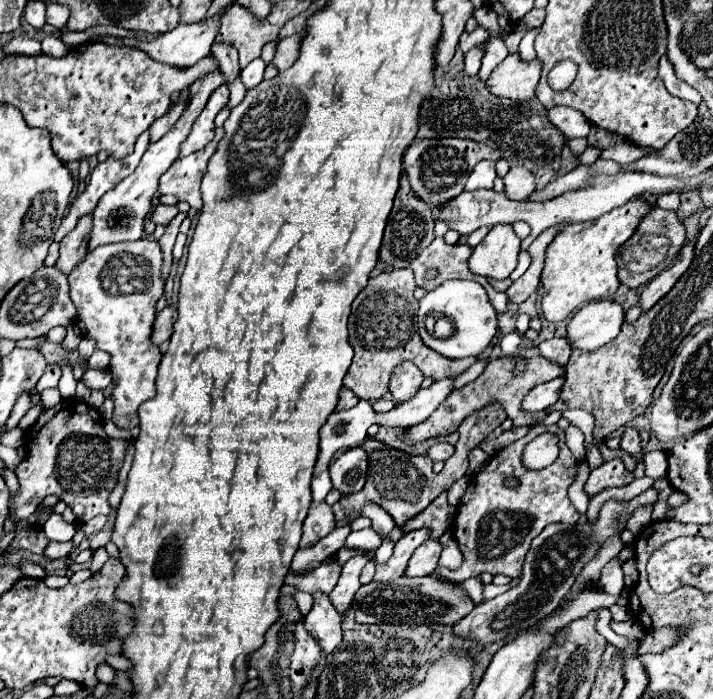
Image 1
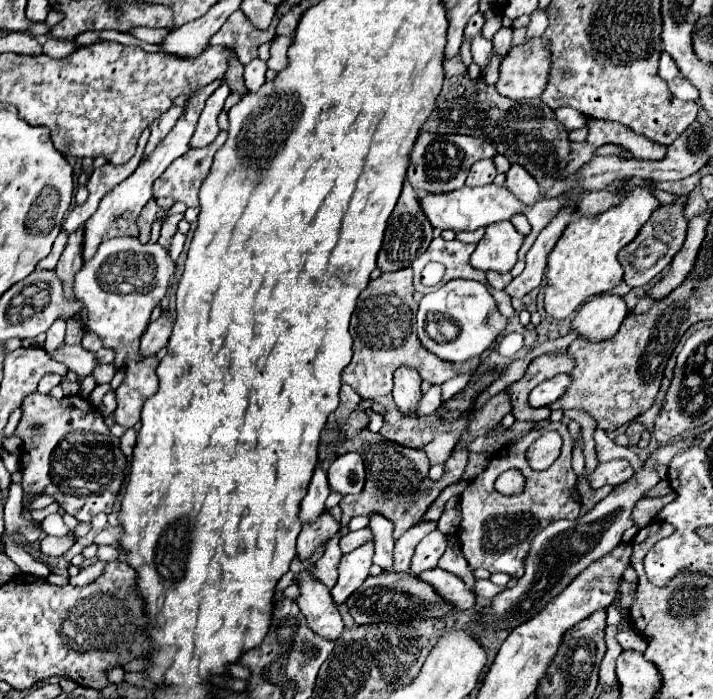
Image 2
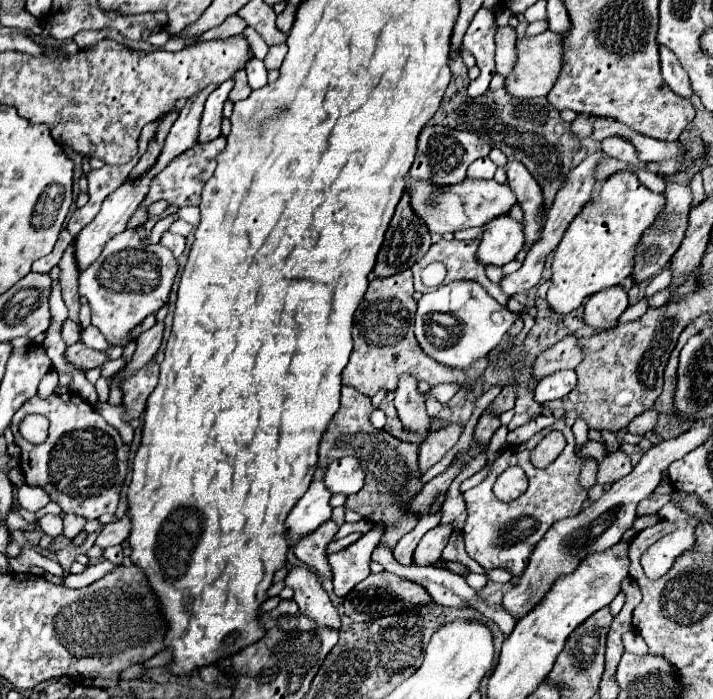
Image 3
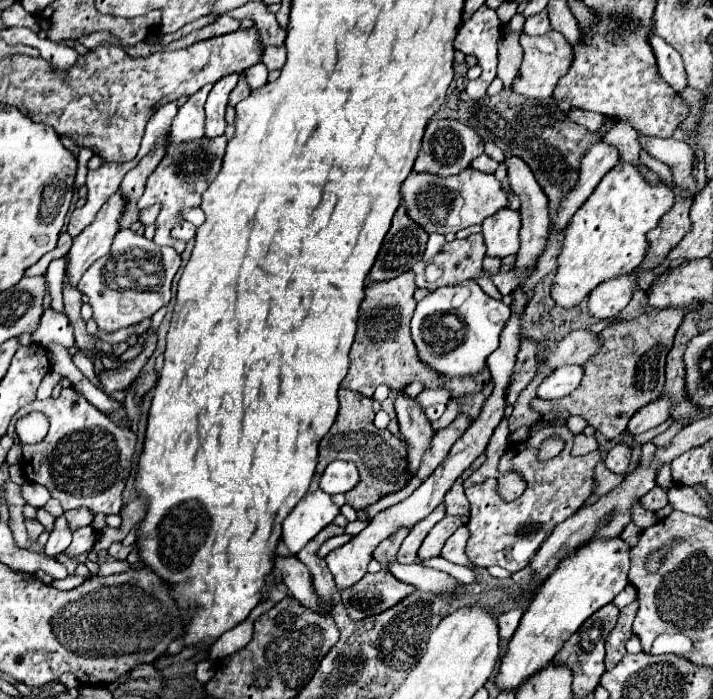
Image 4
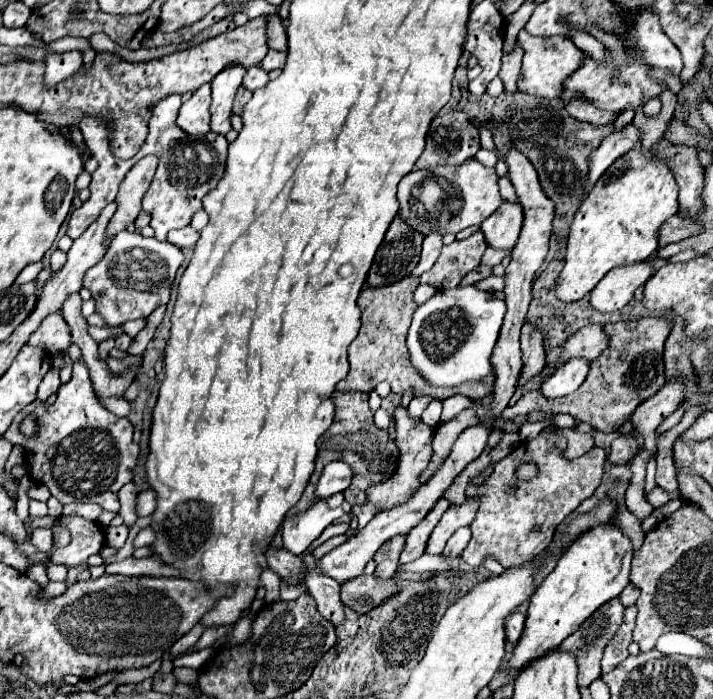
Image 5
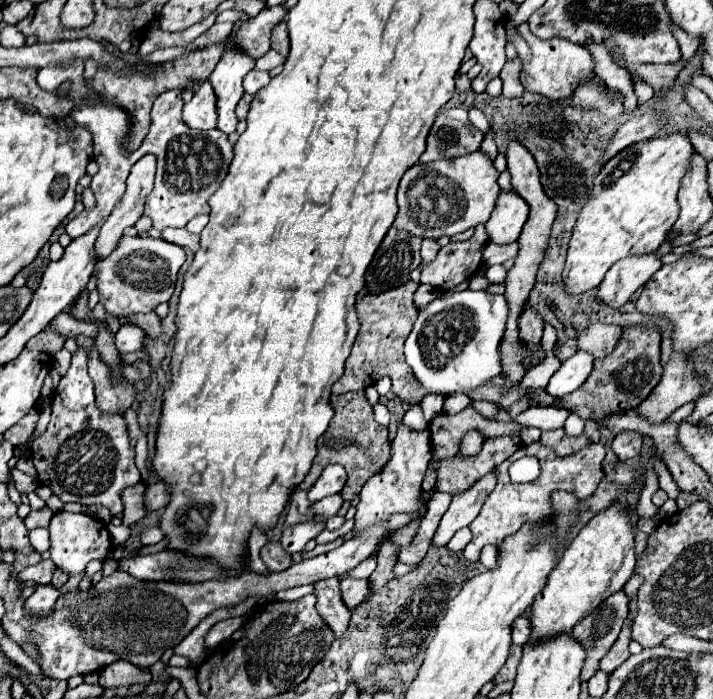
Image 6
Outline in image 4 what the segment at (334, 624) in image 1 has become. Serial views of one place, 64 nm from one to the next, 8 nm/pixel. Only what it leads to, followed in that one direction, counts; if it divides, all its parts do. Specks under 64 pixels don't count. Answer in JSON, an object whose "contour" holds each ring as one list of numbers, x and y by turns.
{"contour":[[276,556,274,568,280,570,282,582,290,588,294,598,300,600,300,604,304,604,306,608,312,608,314,612,322,612,318,604,318,596,314,594,310,584,310,572,296,556]]}

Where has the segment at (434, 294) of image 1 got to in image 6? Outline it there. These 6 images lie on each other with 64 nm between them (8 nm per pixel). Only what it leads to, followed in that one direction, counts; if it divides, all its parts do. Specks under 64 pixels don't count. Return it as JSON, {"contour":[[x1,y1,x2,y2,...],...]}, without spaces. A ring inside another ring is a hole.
{"contour":[[464,290,446,298,436,298,418,314,418,320,404,344,406,362,426,392,442,396,456,392,468,394,502,372,500,344,506,320,508,302,504,300,504,294],[424,328,428,344,424,344],[438,328,446,330,438,332]]}

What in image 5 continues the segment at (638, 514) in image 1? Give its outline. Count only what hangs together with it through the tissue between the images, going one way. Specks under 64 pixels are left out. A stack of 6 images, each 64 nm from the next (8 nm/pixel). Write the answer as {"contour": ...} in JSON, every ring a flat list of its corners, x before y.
{"contour":[[654,488,654,490,648,494,648,502,650,502,654,508,664,506,668,500,670,500,670,494,668,494,666,490,662,490,662,488]]}

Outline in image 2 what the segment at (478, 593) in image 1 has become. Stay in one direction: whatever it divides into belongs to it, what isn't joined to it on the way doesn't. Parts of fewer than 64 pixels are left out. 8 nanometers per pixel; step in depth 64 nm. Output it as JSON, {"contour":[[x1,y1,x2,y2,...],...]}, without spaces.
{"contour":[[447,534,448,546,445,553,442,555,438,562,438,567,446,570,460,578,463,582,475,593,474,582,475,576,469,569,468,563,463,555,456,554,453,547,456,545,456,538]]}

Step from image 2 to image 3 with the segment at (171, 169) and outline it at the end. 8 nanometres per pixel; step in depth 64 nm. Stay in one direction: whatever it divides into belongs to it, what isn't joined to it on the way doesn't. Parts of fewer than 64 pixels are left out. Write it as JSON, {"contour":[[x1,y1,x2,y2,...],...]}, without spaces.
{"contour":[[218,136,216,140,212,140,208,144,198,142,192,148,188,148,186,152,182,152,180,156,176,156,176,160,172,160,172,164,168,164,168,168,164,168,164,172,154,176,154,180,150,184,150,192,139,207,148,208,148,204,158,202,158,200,166,200,168,206,198,206,200,192,202,192,204,184,212,178,212,172,216,170,216,156,224,150,224,146,226,146,226,136]]}

